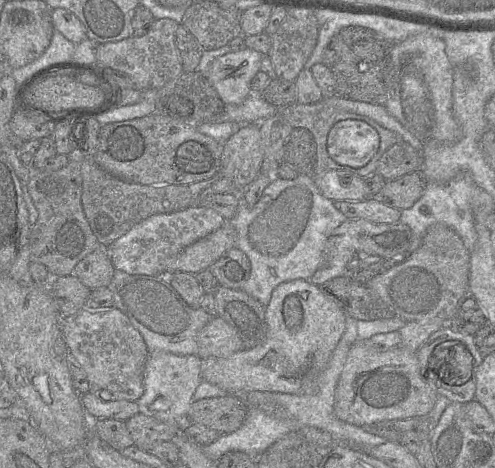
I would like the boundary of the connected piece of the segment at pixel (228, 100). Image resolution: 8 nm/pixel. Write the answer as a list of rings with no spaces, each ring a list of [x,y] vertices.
[[[246,47],[215,59],[208,81],[225,105],[241,104],[251,92],[251,81],[260,70],[262,55]]]

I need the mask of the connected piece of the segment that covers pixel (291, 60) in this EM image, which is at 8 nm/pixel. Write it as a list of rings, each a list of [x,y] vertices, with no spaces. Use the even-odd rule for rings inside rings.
[[[306,8],[287,9],[284,21],[271,36],[272,46],[268,55],[277,78],[295,82],[316,47],[318,33],[319,26],[314,10]]]

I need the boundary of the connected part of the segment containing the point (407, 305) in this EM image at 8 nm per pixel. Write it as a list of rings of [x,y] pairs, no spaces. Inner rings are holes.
[[[430,226],[419,247],[404,260],[365,285],[405,321],[454,318],[458,304],[469,293],[469,252],[459,235],[448,226]]]

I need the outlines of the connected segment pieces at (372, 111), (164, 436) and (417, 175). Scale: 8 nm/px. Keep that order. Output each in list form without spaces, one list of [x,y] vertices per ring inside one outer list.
[[[340,100],[338,108],[372,119],[385,129],[398,134],[414,150],[422,154],[423,143],[409,132],[395,117],[388,113],[383,105]]]
[[[140,412],[125,421],[133,443],[144,451],[151,451],[158,444],[174,441],[177,429]]]
[[[422,170],[414,171],[386,181],[378,198],[387,206],[408,209],[422,197],[427,183]]]

